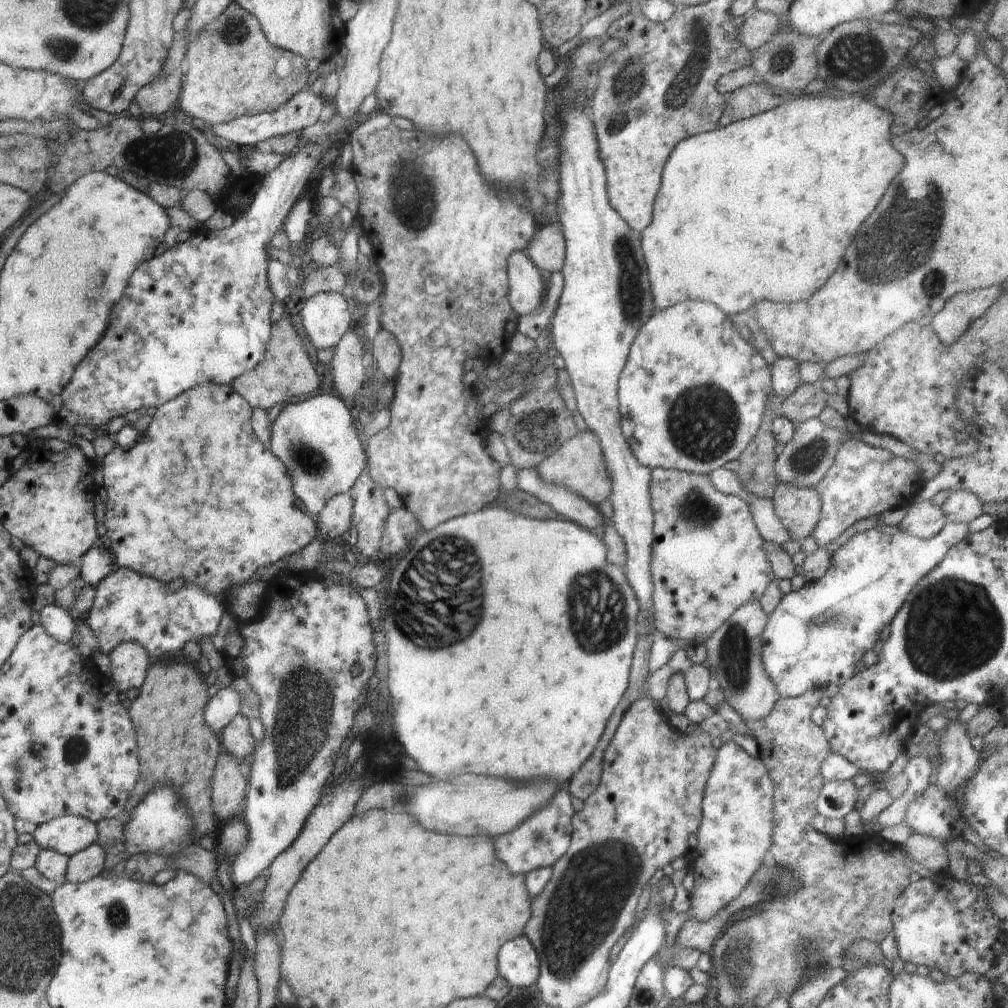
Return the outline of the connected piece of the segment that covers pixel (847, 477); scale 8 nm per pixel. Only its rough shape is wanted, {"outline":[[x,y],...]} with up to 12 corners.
{"outline":[[842,438],[815,487],[826,549],[854,522],[904,506],[916,462]]}

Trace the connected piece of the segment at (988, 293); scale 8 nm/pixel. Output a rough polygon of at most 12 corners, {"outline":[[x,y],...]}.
{"outline":[[1002,288],[952,296],[932,318],[942,344],[960,340],[968,324],[1000,296]]}

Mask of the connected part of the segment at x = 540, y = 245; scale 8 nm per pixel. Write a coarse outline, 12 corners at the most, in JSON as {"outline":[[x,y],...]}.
{"outline":[[561,224],[534,233],[526,254],[544,274],[561,272],[565,240]]}

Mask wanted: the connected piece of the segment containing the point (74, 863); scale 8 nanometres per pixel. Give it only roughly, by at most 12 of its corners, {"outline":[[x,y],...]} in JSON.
{"outline":[[98,843],[73,854],[65,882],[83,883],[104,870]]}

